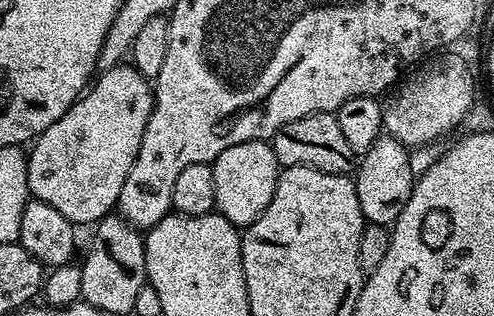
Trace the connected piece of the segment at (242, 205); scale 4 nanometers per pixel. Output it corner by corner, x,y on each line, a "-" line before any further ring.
264,140
243,142
226,148
226,152
222,152
222,156
211,163
211,168
214,172
216,210
238,228
247,228
254,220
258,220
258,216
262,216
274,196
276,177
282,169
271,145

